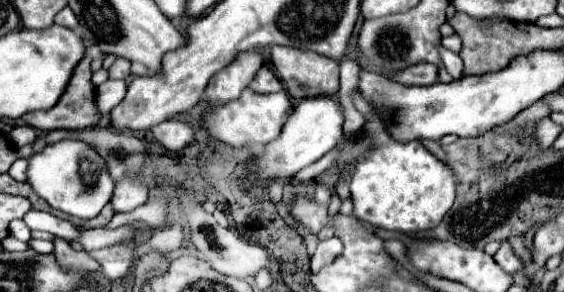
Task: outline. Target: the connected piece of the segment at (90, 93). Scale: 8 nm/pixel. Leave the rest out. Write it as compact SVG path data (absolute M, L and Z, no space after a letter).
M85 55L83 61L79 61L79 65L75 67L69 85L63 93L63 97L57 101L57 105L53 109L47 111L31 111L23 117L23 121L39 131L53 131L53 129L85 129L89 125L97 125L101 119L101 113L95 107L95 87L91 85L91 57Z

